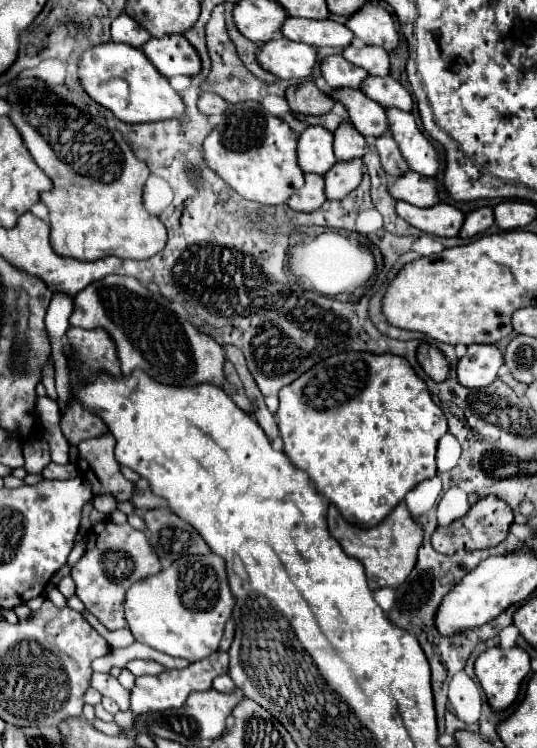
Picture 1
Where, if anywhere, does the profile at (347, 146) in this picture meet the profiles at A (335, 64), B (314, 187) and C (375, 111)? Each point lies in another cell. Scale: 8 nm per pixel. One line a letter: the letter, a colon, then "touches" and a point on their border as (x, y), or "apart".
A: apart
B: apart
C: touches (356, 128)

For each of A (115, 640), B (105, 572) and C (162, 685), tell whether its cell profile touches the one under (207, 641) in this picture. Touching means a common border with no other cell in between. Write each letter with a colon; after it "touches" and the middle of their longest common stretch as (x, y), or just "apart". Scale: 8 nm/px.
A: touches (131, 633)
B: touches (128, 589)
C: touches (205, 657)

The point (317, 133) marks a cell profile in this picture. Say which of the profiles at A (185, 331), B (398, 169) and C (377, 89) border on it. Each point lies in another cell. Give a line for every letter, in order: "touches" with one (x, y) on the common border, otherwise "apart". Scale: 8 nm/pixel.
A: apart
B: apart
C: apart

